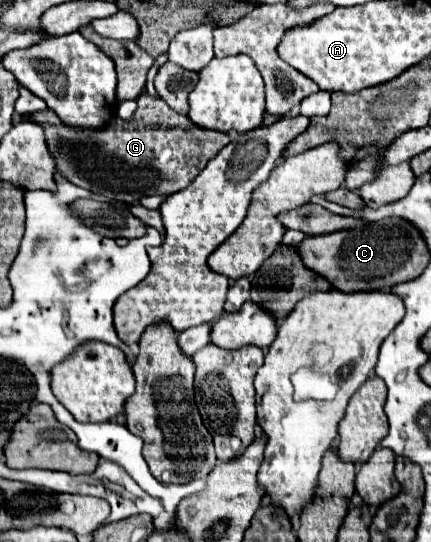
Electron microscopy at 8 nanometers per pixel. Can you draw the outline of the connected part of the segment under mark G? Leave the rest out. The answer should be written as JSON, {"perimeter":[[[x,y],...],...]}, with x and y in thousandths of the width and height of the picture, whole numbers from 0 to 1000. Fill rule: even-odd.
{"perimeter":[[[346,172],[323,179],[323,201],[309,223],[290,227],[276,216],[267,216],[239,238],[179,238],[179,234],[155,234],[142,223],[104,227],[104,212],[128,212],[128,208],[104,201],[77,208],[72,220],[81,220],[104,234],[109,268],[132,297],[132,315],[146,319],[165,338],[248,363],[248,371],[281,371],[299,378],[323,375],[323,367],[336,360],[360,360],[360,356],[397,360],[429,349],[476,312],[480,297],[494,293],[536,260],[531,249],[517,249],[508,242],[471,242],[466,234],[443,231],[443,223],[429,212],[406,208],[378,183],[355,179]]]}

